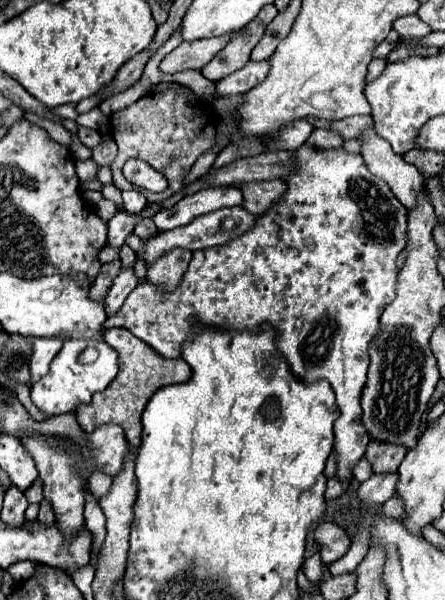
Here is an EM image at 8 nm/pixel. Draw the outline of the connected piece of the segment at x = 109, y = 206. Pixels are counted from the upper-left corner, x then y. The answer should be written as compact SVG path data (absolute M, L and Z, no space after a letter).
M102 198L102 200L96 204L96 214L98 214L102 220L110 220L110 218L116 214L114 202L110 202L108 198Z

